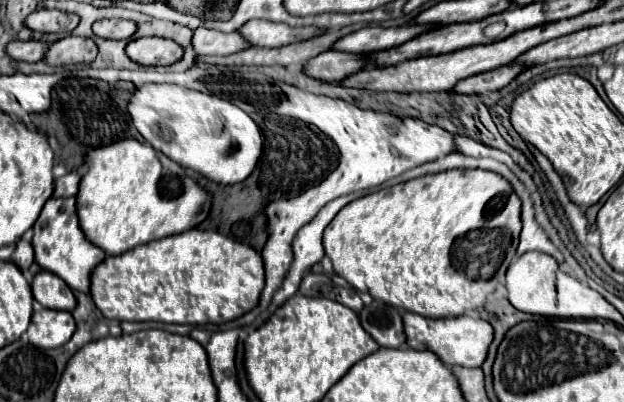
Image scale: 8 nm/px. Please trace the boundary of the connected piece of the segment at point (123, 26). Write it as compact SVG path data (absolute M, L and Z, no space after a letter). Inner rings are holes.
M99 19L93 23L93 33L97 37L105 37L105 39L129 39L135 31L135 23L133 21L125 21L125 19Z

